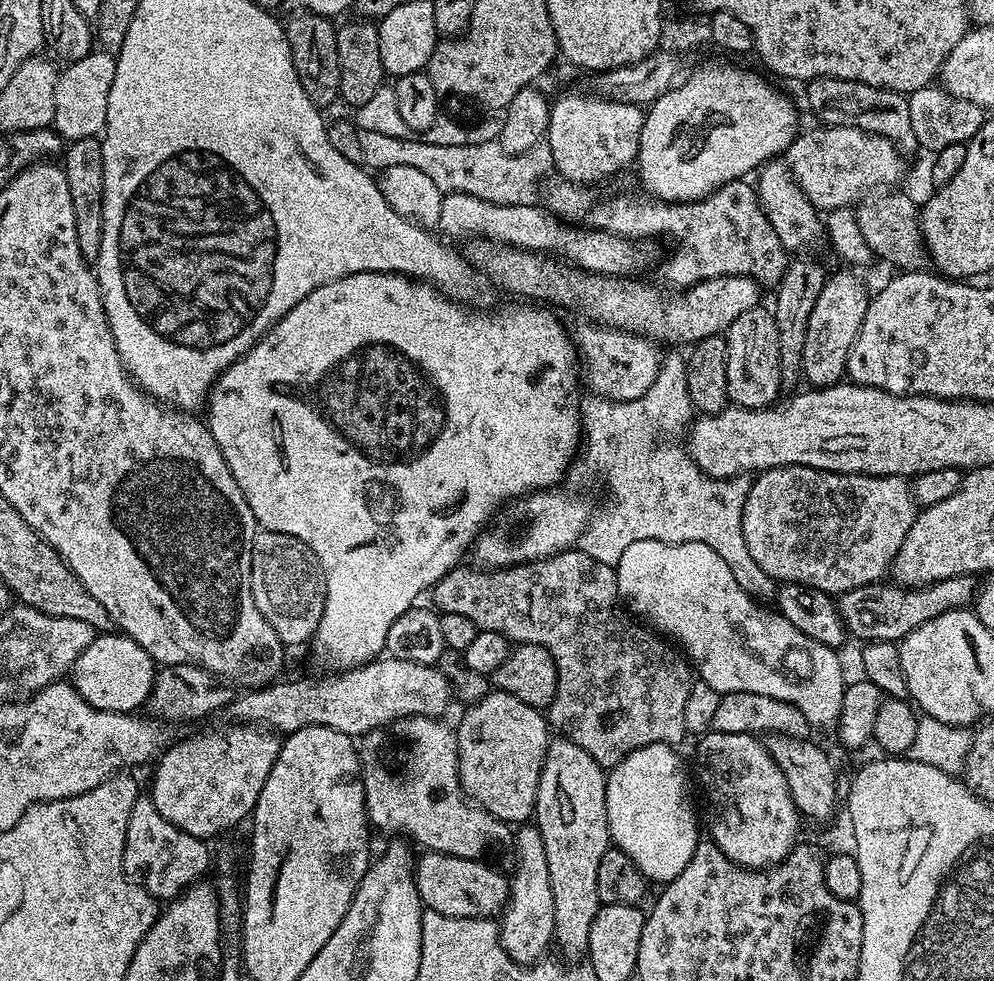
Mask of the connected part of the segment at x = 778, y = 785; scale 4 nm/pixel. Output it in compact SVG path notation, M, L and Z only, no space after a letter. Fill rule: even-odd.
M709 730L699 737L700 745L696 748L696 780L700 783L700 788L704 791L704 800L708 804L712 804L708 808L708 832L711 843L717 844L722 850L722 854L726 854L726 858L730 858L735 864L741 864L744 868L753 870L767 870L777 864L782 863L792 852L798 843L796 835L800 832L801 813L798 811L792 795L788 789L786 778L782 774L782 770L774 762L774 758L769 754L767 747L763 743L760 744L754 737L748 733L748 730L741 730L738 734L730 734L729 732L718 732Z

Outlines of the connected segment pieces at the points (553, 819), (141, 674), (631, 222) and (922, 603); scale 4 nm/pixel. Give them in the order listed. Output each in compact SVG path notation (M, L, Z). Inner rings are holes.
M556 738L548 745L548 753L538 782L534 827L542 834L546 846L546 870L550 870L550 891L554 894L555 947L560 947L568 956L583 957L588 950L590 926L600 909L598 898L598 862L610 847L608 819L606 818L605 769L600 767L582 746L563 738Z
M96 634L90 646L78 654L70 673L70 683L82 699L98 710L132 714L147 705L157 671L152 656L129 636Z
M747 179L730 182L704 199L691 200L688 204L669 204L666 200L657 200L647 194L641 194L635 187L624 188L621 192L599 192L601 189L596 186L559 183L548 192L546 207L549 212L570 224L608 231L633 242L647 241L650 238L647 236L669 236L676 243L676 249L667 259L670 266L684 266L684 278L690 280L688 288L701 284L703 280L723 276L748 276L761 286L775 286L779 284L790 263L788 249L782 246L778 234L774 234L774 228L770 226L766 214L760 208L760 198L755 187Z
M965 574L942 578L933 584L924 584L921 588L905 588L895 582L867 584L861 588L840 593L838 597L840 617L845 629L851 635L853 632L860 642L878 640L899 642L918 626L942 614L967 609L978 595L978 580L977 584L976 580L975 575Z

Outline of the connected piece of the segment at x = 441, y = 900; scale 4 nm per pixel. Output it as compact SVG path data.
M441 852L423 853L424 857L414 864L416 889L420 903L429 912L446 914L454 918L496 918L503 913L508 903L510 880L507 875L495 872L483 859L467 860L454 854Z

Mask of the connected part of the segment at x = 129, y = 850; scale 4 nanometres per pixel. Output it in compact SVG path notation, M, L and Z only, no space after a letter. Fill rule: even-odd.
M144 794L131 801L124 843L124 870L129 880L139 884L157 901L176 899L189 886L197 883L207 868L209 871L208 847L205 841L174 826L174 822L166 822L166 818L158 814L151 795Z

